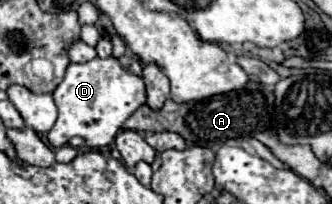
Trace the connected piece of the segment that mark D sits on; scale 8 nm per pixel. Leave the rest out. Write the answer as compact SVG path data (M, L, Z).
M93 58L67 66L63 82L53 92L53 100L59 108L57 122L47 132L47 140L53 148L65 146L73 136L85 138L89 148L103 148L115 140L123 122L145 104L145 84L139 76L129 74L119 58Z

